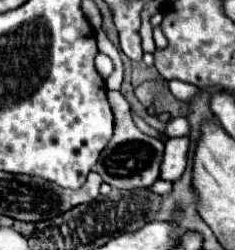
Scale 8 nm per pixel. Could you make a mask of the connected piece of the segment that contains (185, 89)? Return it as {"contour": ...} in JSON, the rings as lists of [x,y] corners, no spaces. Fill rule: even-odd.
{"contour":[[[169,80],[169,90],[177,100],[191,100],[197,94],[197,88],[193,84],[181,82],[181,80]]]}

